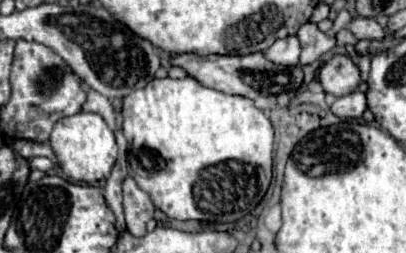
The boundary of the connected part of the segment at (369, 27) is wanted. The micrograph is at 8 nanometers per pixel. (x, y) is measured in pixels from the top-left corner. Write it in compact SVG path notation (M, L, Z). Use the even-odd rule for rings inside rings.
M363 16L353 18L347 28L351 30L351 34L357 40L363 40L363 38L367 38L367 40L383 40L385 34L387 34L385 28L379 22L371 20L371 18L363 18Z

